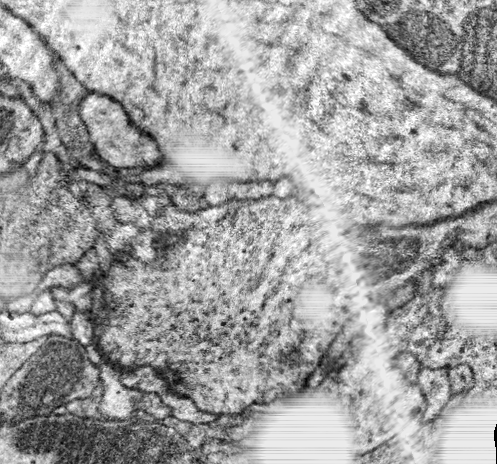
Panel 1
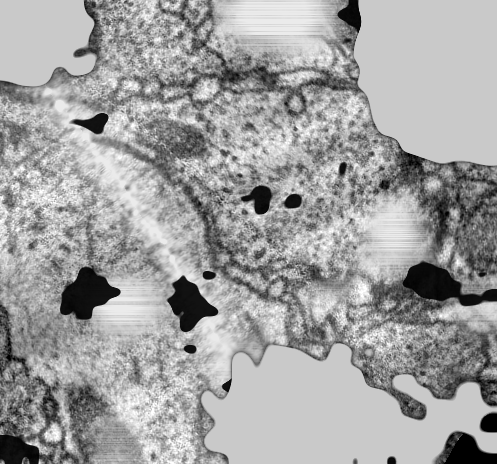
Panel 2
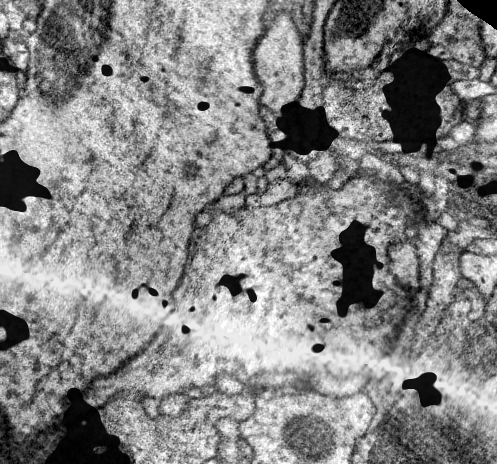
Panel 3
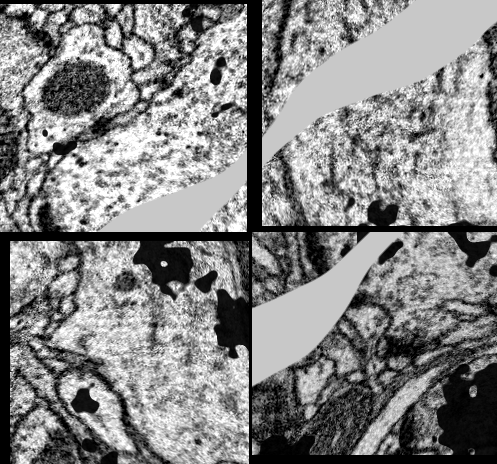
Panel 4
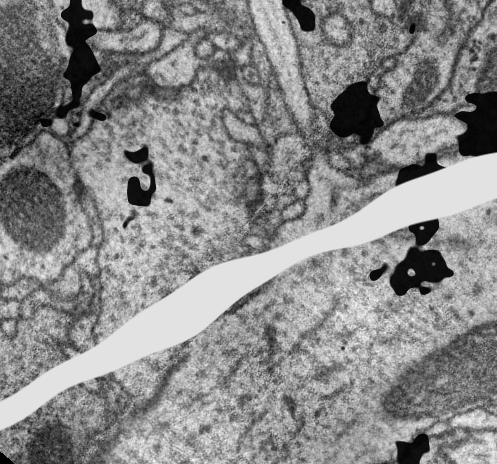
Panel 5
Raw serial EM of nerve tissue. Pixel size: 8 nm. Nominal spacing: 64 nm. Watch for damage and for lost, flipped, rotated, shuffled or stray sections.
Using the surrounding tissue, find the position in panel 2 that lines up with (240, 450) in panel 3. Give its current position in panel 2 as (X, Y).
(207, 19)

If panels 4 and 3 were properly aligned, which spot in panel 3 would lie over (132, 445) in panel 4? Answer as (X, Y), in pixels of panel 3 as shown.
(276, 9)

